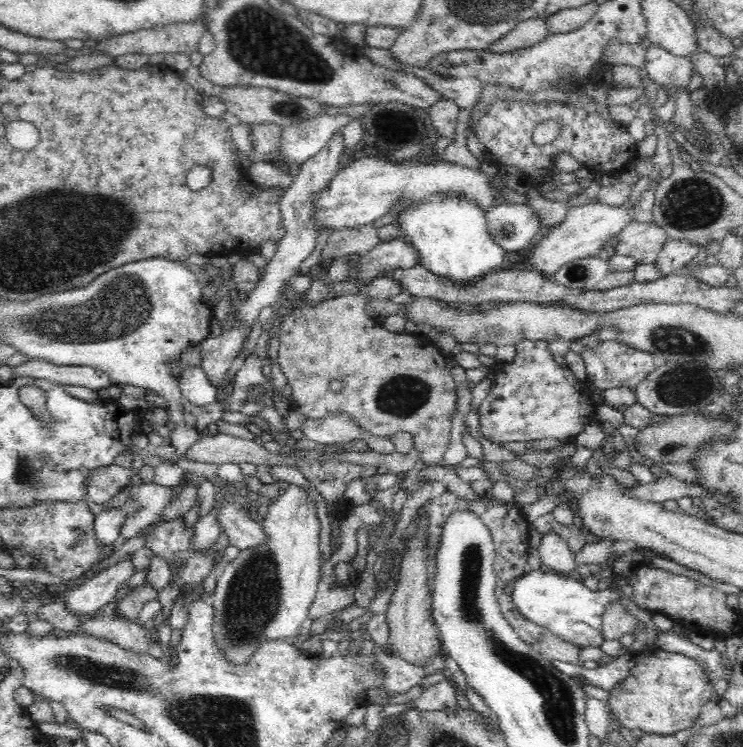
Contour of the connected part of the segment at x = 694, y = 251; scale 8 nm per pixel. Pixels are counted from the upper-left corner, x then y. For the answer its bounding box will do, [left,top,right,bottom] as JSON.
[656,240,702,275]

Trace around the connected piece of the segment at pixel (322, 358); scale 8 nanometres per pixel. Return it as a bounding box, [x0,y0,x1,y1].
[278,293,458,466]

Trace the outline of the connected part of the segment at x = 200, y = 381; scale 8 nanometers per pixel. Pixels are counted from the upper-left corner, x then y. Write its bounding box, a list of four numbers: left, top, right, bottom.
[176,366,218,406]

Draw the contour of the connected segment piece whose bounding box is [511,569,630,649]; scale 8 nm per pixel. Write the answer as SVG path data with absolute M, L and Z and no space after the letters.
M534 570L517 578L511 596L516 609L527 620L538 624L546 631L561 640L570 642L582 649L585 647L600 647L603 638L603 614L605 608L612 602L619 601L623 586L629 584L629 577L614 573L614 583L607 588L590 590L578 576Z

